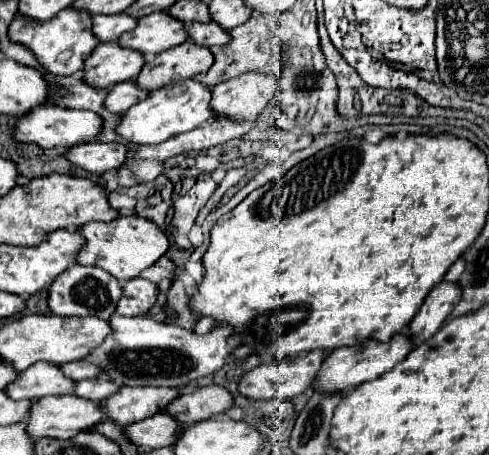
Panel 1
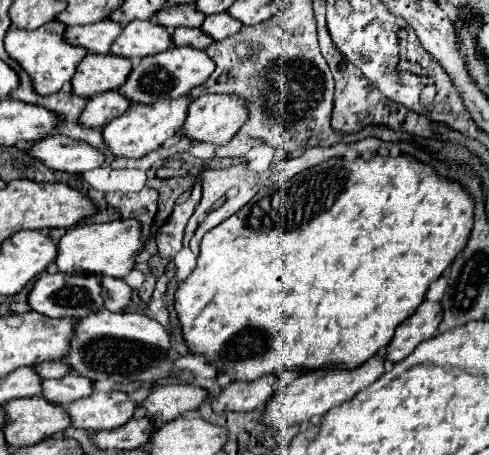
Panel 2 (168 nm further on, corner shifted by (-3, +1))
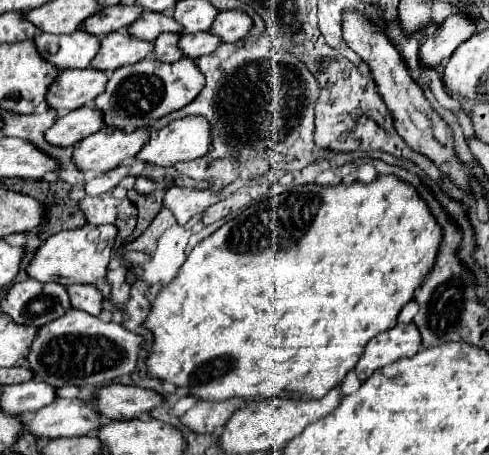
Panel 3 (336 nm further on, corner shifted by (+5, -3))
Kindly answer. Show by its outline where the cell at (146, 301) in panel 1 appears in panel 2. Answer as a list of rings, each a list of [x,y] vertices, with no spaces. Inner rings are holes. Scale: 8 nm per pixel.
[[[102,277],[100,285],[104,289],[104,307],[108,311],[124,311],[130,305],[132,289],[122,279]]]

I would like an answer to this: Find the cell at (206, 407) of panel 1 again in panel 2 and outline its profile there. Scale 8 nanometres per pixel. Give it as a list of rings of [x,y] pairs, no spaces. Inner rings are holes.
[[[154,385],[140,407],[154,425],[164,425],[184,413],[194,413],[206,397],[208,393],[194,385]]]

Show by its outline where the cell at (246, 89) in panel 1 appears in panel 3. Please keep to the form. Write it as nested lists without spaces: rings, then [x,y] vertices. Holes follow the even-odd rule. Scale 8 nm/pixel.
[[[202,115],[176,119],[156,131],[136,157],[162,167],[204,157],[212,145],[210,129],[210,121]]]

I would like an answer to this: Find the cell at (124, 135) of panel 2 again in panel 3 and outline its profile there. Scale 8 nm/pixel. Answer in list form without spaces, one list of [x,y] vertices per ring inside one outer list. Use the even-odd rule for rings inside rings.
[[[102,127],[94,135],[88,135],[76,145],[74,163],[86,173],[100,175],[112,171],[122,161],[132,159],[140,153],[140,149],[148,143],[152,135],[152,127],[142,127],[132,133],[122,129]]]

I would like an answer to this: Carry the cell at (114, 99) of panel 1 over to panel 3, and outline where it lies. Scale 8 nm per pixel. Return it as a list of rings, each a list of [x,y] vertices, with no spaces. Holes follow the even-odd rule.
[[[88,105],[76,111],[70,111],[48,129],[46,141],[58,147],[68,147],[80,143],[84,137],[100,131],[104,127],[104,113],[100,109]]]

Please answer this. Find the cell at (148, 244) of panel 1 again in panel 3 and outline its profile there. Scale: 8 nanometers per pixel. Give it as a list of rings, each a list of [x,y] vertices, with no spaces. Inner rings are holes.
[[[84,225],[80,229],[60,231],[42,243],[26,271],[40,283],[96,283],[98,279],[106,279],[116,235],[118,229],[114,225]]]

